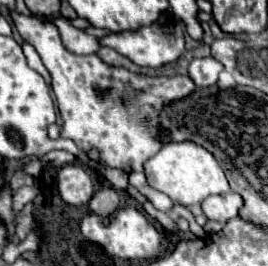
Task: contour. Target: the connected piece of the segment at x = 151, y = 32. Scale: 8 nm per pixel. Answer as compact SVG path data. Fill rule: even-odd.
M176 21L154 23L138 31L102 37L102 45L116 49L140 67L160 67L176 61L184 51L184 31Z

